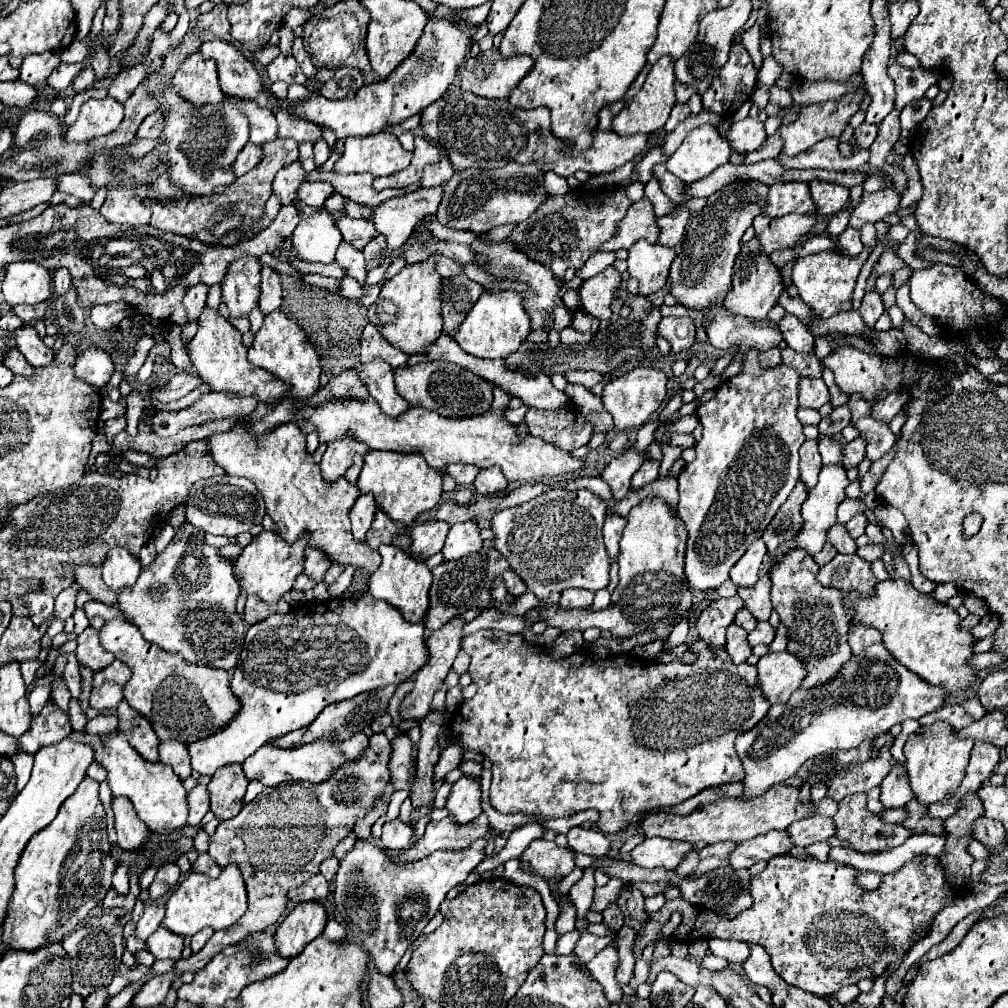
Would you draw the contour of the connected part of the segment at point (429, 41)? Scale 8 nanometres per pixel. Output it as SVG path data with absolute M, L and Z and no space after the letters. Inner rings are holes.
M434 15L430 17L414 53L386 81L364 85L352 99L346 97L342 101L330 101L322 95L312 95L304 101L292 103L290 115L330 127L338 139L346 139L350 135L380 133L390 125L398 125L404 119L420 113L420 109L426 109L426 105L430 105L438 97L442 97L442 93L454 81L458 67L464 63L466 53L470 51L474 29L476 25L468 25L464 21L452 23Z

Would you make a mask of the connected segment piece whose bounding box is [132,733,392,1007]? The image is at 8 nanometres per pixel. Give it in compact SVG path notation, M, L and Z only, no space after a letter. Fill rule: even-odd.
M376 733L370 737L370 747L364 757L356 765L348 765L332 777L332 781L324 781L324 785L312 785L306 781L288 781L288 785L266 787L258 799L244 805L240 815L230 821L222 821L216 827L216 833L210 837L208 855L218 863L236 863L242 871L248 891L248 911L236 921L236 925L216 931L202 951L192 953L190 959L180 959L174 965L172 973L152 977L142 991L132 999L136 1007L152 1007L162 1005L170 985L186 971L200 971L216 953L224 947L234 945L248 933L264 931L274 925L288 909L286 893L296 885L302 885L308 877L320 871L320 863L332 855L336 843L340 843L352 827L368 809L372 809L372 801L378 799L382 789L390 779L388 761L390 761L390 741L384 733Z

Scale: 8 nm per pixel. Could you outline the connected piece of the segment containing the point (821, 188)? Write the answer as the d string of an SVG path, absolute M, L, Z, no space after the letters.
M812 179L808 183L810 187L810 195L812 201L816 205L816 213L820 215L836 215L838 211L842 211L848 201L850 201L850 189L836 185L836 183L826 183L826 181L818 181Z

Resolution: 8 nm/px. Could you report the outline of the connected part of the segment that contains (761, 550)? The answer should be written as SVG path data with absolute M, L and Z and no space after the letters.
M762 539L754 541L746 553L738 559L738 563L730 569L730 579L738 585L738 587L750 587L758 581L758 571L760 571L760 563L766 555L766 545Z

